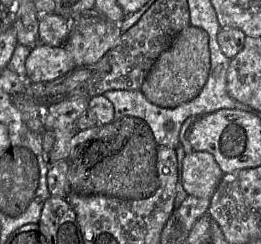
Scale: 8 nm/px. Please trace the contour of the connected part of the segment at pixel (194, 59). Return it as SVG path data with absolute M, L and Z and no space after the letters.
M189 25L158 57L146 76L140 91L153 104L164 108L174 108L199 95L207 82L209 71L209 35L204 29Z

